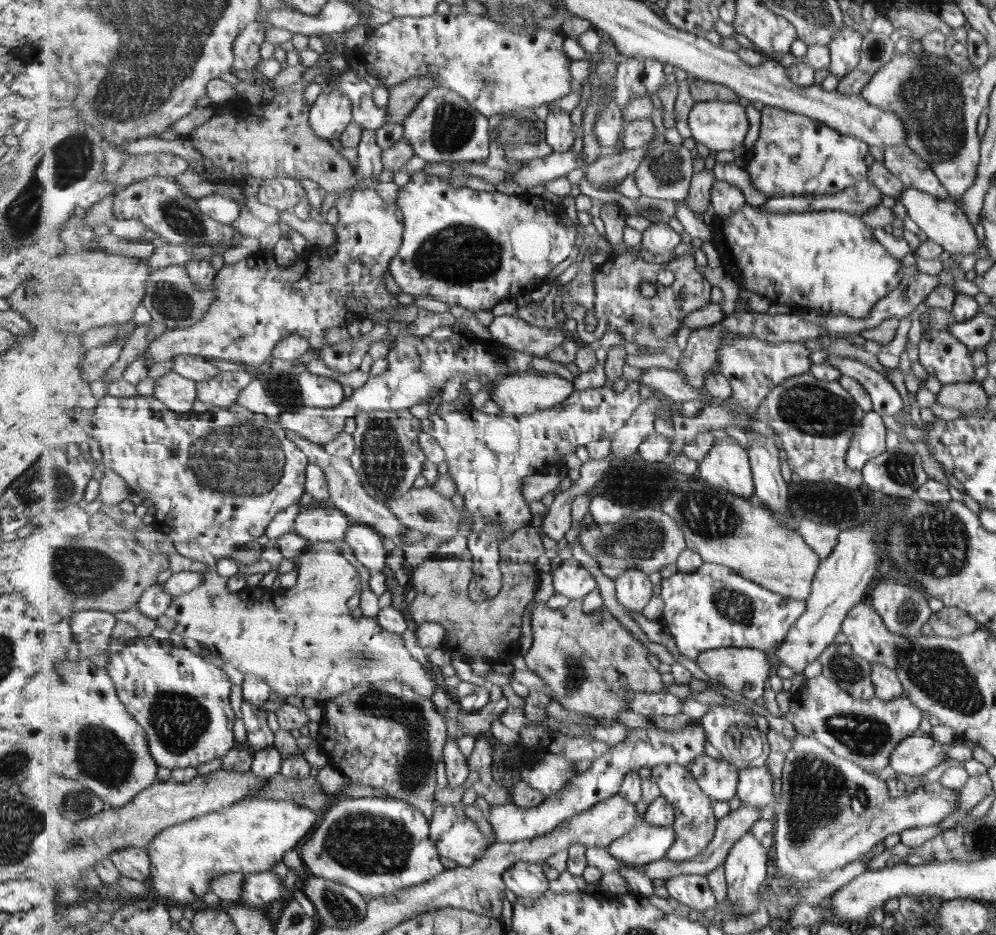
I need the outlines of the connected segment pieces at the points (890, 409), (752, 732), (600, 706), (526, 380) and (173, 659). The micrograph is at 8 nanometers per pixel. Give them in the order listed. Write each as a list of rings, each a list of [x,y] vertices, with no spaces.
[[[827,356],[829,366],[839,369],[841,375],[849,376],[858,380],[870,393],[874,411],[881,416],[903,416],[903,400],[895,391],[895,388],[887,377],[881,376],[877,370],[867,368],[865,364],[856,362],[854,359],[840,356]]]
[[[710,706],[710,712],[701,719],[708,740],[718,752],[739,769],[763,767],[771,755],[767,737],[757,729],[753,716],[727,706]]]
[[[577,600],[570,602],[563,610],[549,610],[546,604],[537,604],[532,608],[531,613],[531,627],[533,631],[533,644],[531,648],[528,650],[528,653],[524,656],[524,660],[527,666],[537,675],[539,675],[544,682],[551,688],[552,694],[554,695],[554,700],[557,700],[563,709],[567,711],[573,711],[575,713],[581,713],[584,715],[590,715],[591,717],[597,717],[597,721],[599,725],[603,726],[611,726],[611,724],[617,724],[617,720],[624,713],[629,713],[632,711],[630,696],[626,694],[626,689],[632,691],[633,695],[637,695],[640,693],[657,693],[662,692],[665,689],[665,684],[663,684],[663,678],[661,678],[661,674],[658,672],[657,667],[651,666],[649,664],[649,654],[647,648],[629,632],[629,630],[625,630],[625,626],[610,614],[608,610],[604,607],[600,608],[597,611],[594,611],[589,614],[585,614],[583,612],[583,600]]]
[[[513,372],[503,375],[493,389],[489,388],[489,396],[501,412],[519,416],[533,414],[541,410],[549,410],[567,400],[573,391],[575,383],[555,374],[535,374],[532,372]]]
[[[137,637],[118,652],[107,655],[105,666],[114,680],[119,699],[139,724],[143,725],[150,740],[151,754],[159,766],[175,768],[199,768],[203,762],[222,759],[235,747],[235,712],[231,708],[231,678],[229,674],[187,648],[177,648],[152,637]]]

